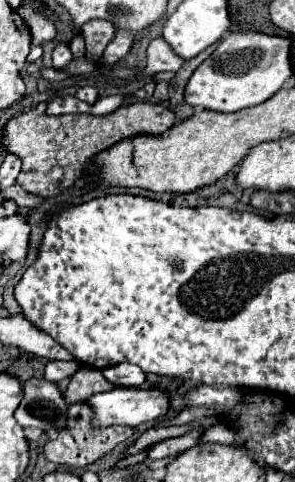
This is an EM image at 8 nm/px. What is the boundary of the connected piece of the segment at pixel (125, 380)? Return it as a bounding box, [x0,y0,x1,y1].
[102,362,146,388]

